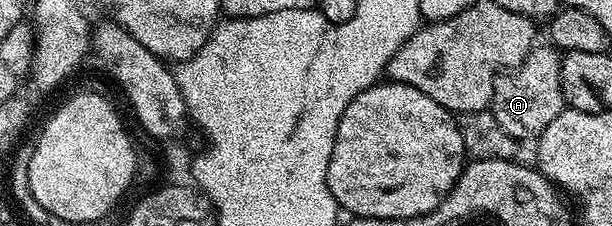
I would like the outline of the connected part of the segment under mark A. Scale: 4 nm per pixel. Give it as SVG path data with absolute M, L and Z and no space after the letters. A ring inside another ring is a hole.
M552 45L534 46L529 56L518 67L508 73L498 74L493 83L493 102L491 110L495 121L511 133L518 141L536 140L559 117L559 113L566 110L567 104L561 88L561 60L556 47Z

